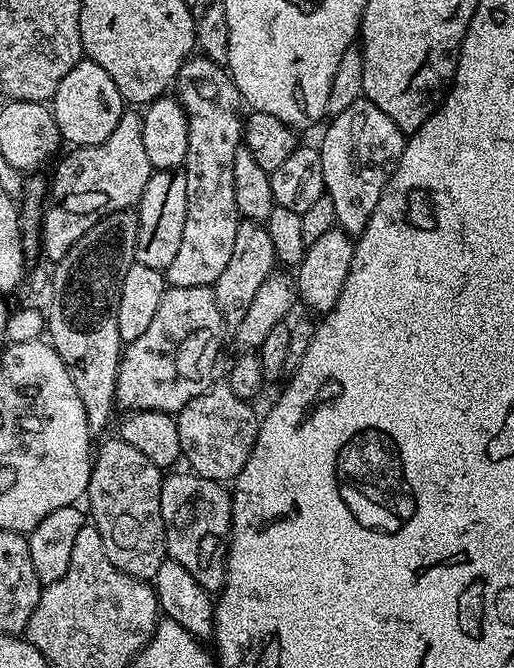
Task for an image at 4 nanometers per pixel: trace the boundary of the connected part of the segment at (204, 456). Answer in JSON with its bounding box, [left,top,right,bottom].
[175,382,260,482]

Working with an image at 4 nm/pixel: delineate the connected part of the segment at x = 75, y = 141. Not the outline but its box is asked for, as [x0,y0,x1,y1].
[50,58,126,146]

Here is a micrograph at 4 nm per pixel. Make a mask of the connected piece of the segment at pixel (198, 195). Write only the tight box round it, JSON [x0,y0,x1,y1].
[166,54,242,288]

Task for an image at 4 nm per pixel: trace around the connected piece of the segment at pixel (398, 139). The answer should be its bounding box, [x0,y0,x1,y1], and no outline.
[318,98,406,238]

